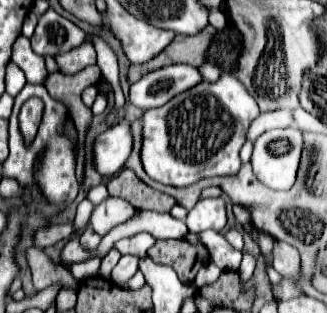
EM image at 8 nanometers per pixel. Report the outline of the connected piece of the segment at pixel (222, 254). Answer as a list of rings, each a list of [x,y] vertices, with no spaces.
[[[203,231],[199,233],[203,245],[209,249],[209,253],[213,255],[215,259],[215,265],[221,267],[223,271],[239,271],[239,265],[241,265],[241,251],[233,249],[227,239],[221,235],[221,233],[213,233],[213,231]]]

